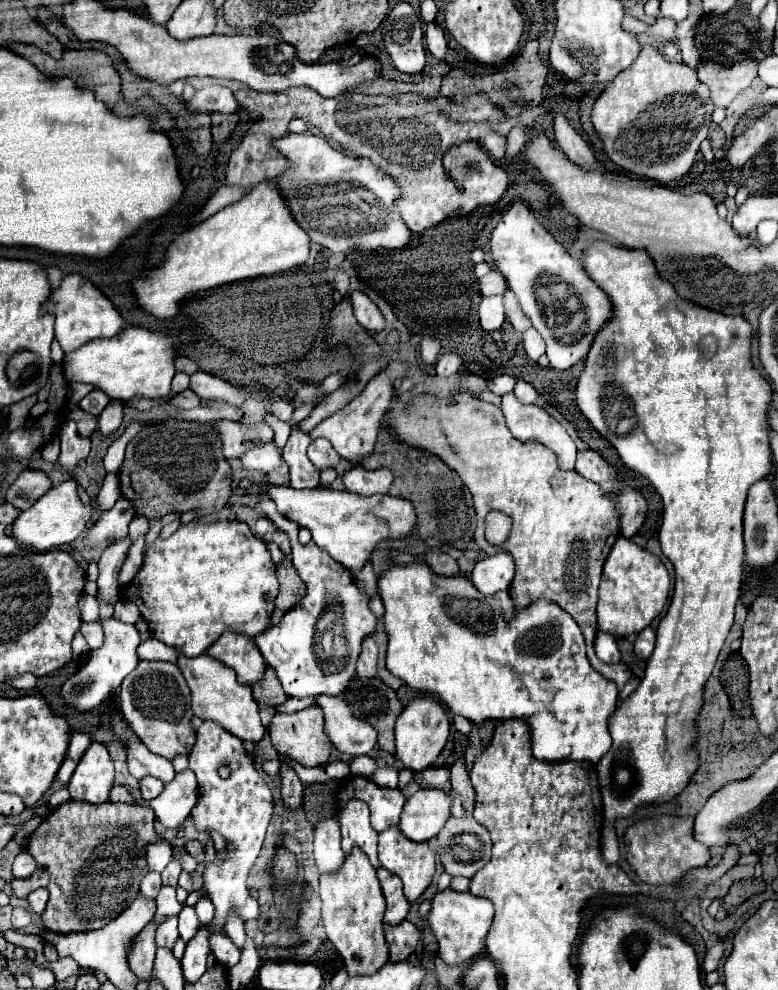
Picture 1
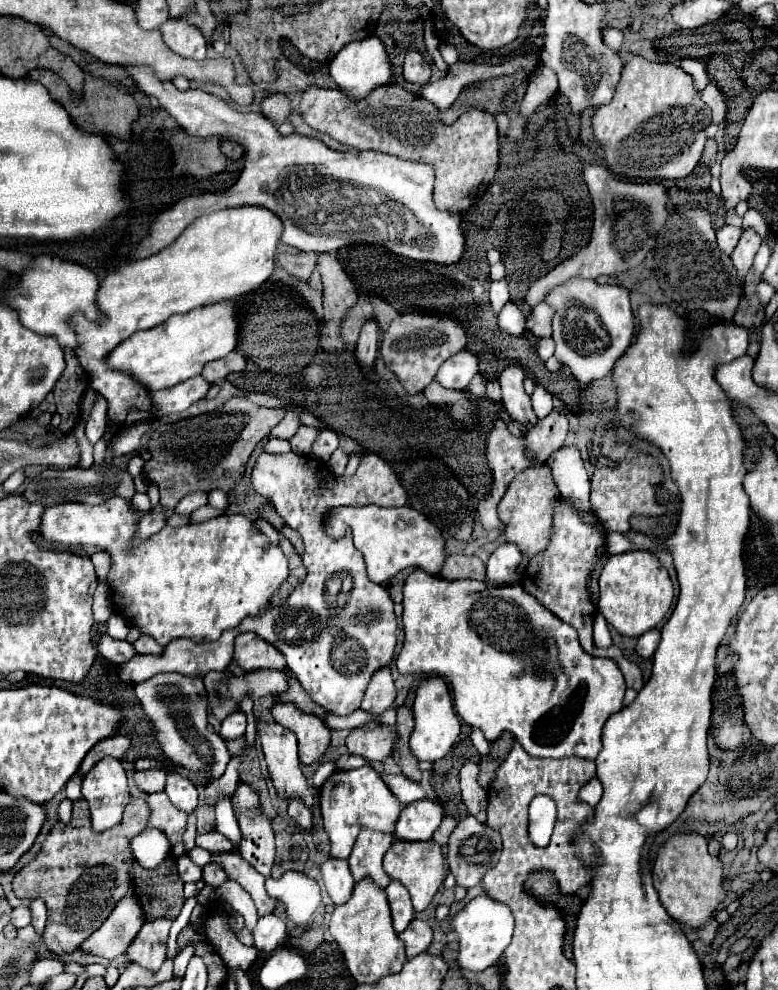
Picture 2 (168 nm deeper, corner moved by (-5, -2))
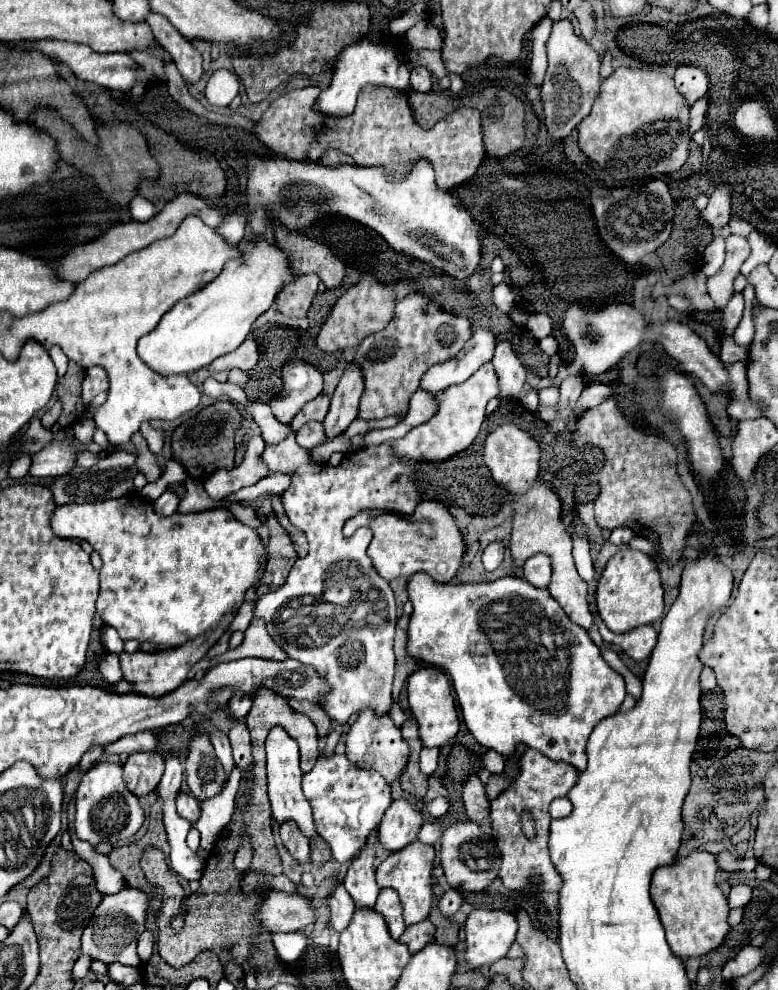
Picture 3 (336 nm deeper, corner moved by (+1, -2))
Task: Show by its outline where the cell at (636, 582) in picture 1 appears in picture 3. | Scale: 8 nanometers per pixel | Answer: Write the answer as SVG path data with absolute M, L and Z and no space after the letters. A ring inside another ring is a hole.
M620 549L604 567L598 581L598 613L614 633L626 633L640 625L650 625L662 617L664 589L652 557L636 549Z

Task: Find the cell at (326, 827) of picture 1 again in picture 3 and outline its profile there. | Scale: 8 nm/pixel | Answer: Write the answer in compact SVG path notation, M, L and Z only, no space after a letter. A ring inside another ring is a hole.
M336 885L332 895L328 897L328 907L330 907L330 923L336 931L342 931L350 919L352 919L352 911L356 907L352 907L352 897L348 895L348 891L344 891L344 885Z

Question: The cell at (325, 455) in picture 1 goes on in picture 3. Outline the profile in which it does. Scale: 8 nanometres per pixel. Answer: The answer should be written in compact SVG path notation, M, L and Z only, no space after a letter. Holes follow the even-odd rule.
M310 421L306 423L300 431L296 431L296 441L300 443L300 447L304 447L306 451L312 451L318 445L324 445L328 441L322 423L318 421Z

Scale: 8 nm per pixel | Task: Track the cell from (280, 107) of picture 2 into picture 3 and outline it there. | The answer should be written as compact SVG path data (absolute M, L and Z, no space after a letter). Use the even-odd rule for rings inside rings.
M310 85L304 89L292 89L279 97L256 123L258 138L280 157L306 159L310 157L310 149L316 149L314 153L318 153L332 147L352 155L362 167L384 165L386 173L394 177L408 171L414 159L426 157L436 171L436 185L442 187L442 191L450 191L472 179L484 161L486 151L482 143L480 113L472 107L460 107L432 129L424 131L414 121L404 91L392 87L364 87L358 95L354 113L346 117L320 113L316 109L318 95L320 87Z

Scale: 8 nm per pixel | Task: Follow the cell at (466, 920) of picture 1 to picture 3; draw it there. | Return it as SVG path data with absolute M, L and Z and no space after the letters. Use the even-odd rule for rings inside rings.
M474 909L464 923L466 963L480 969L502 959L516 937L516 929L516 917L508 911Z

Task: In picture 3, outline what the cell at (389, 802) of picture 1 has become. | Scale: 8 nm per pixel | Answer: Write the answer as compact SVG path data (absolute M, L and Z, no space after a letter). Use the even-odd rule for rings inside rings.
M332 755L330 759L324 759L324 761L318 761L314 765L314 769L310 773L304 775L302 779L302 789L304 789L304 795L308 799L308 803L312 805L312 811L314 811L314 825L316 825L316 831L318 835L330 845L332 849L332 857L340 863L344 861L350 861L358 855L358 851L362 849L368 833L378 827L384 811L388 809L388 805L392 803L392 797L390 797L390 785L386 783L384 777L380 777L376 771L364 771L352 763L348 763L346 755Z

